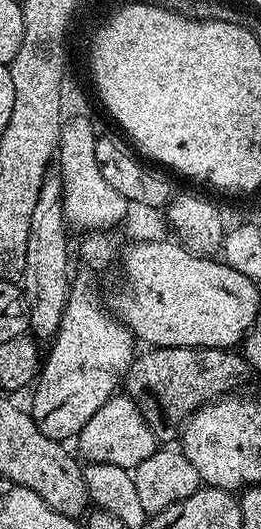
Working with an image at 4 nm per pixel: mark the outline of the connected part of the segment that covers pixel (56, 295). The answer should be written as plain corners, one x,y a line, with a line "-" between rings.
56,173
46,174
39,192
39,204
31,215
31,232
27,236
27,260
23,275
25,299
29,305
28,333
38,340
52,340
61,328
61,317
69,303
69,238
65,235
67,223
61,203
61,179

